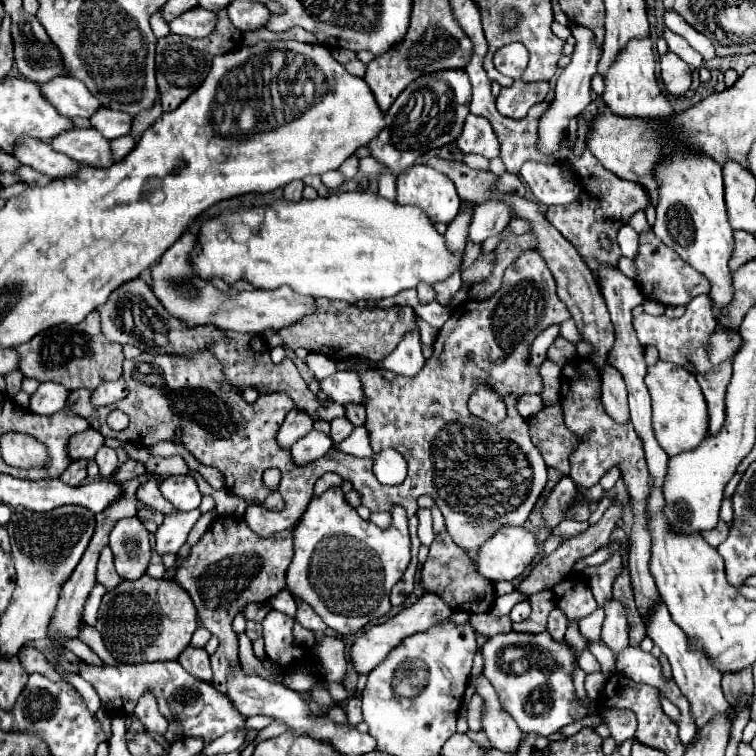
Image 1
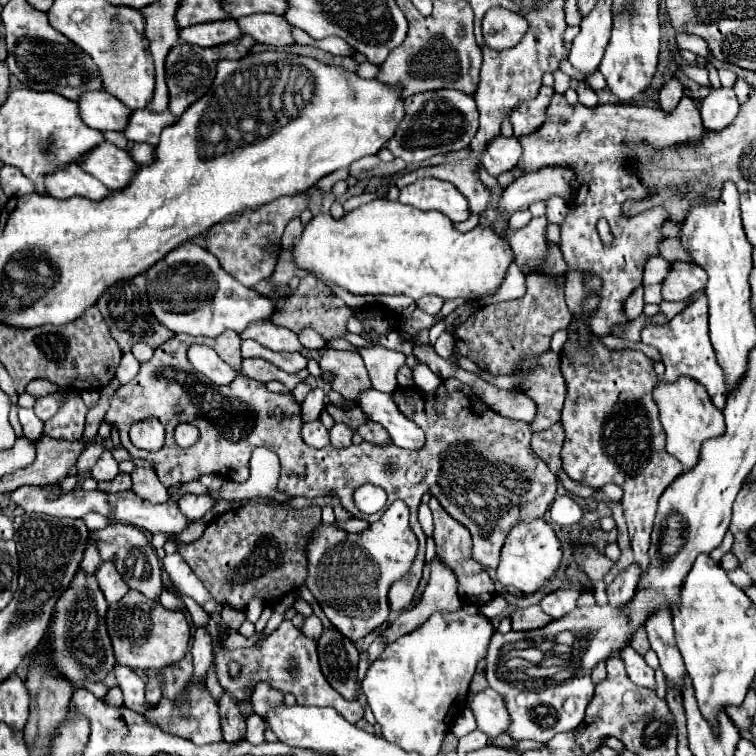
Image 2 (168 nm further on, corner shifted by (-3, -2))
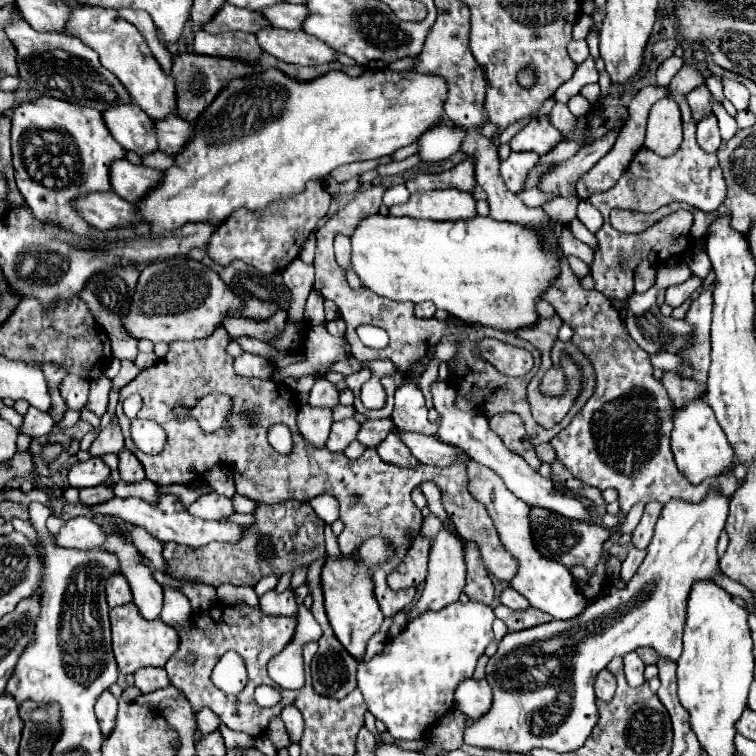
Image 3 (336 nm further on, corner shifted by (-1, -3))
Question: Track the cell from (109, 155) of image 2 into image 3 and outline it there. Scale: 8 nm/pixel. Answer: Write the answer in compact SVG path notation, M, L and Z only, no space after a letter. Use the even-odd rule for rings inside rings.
M126 158L114 160L110 166L110 188L120 198L128 200L130 204L136 204L142 200L142 196L158 184L160 172L148 166L136 166L130 164Z

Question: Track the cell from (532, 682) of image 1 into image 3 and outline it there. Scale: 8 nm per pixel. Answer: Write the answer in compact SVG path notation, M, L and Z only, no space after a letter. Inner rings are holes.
M710 488L702 502L666 502L656 522L652 542L646 548L648 554L624 590L616 590L616 586L608 588L596 598L596 602L590 602L576 620L552 620L522 632L508 632L486 666L486 680L492 686L494 704L486 716L464 730L464 742L478 748L496 748L520 754L528 754L532 748L572 752L584 744L596 726L598 710L594 704L594 678L612 658L624 656L640 646L652 646L660 656L678 660L682 654L682 628L692 582L722 574L716 556L716 542L726 526L728 504L730 498L720 494L718 488ZM604 616L614 616L614 622L602 626ZM586 622L600 622L600 630L588 632L588 636L574 648L574 656L564 664L570 672L570 688L568 704L562 708L558 696L566 690L560 688L564 680L548 680L544 684L536 682L530 670L524 668L518 652L534 642L566 634Z

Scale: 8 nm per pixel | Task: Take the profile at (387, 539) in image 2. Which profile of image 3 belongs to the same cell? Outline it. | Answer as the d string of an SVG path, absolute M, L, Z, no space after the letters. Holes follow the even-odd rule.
M374 536L358 546L356 552L350 556L338 556L338 558L326 558L322 566L322 592L324 592L324 606L326 606L326 616L330 620L330 626L336 634L336 638L342 642L342 646L356 658L360 660L366 642L378 628L382 626L382 610L376 604L374 596L374 582L372 582L372 570L388 562L396 554L394 546L390 540L384 540L380 536Z

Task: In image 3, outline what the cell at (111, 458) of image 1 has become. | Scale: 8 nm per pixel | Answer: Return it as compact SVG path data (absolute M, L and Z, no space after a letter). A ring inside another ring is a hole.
M90 458L86 462L76 462L70 468L68 482L70 486L86 488L86 486L98 486L106 482L108 476L110 476L110 468L102 462L102 458Z

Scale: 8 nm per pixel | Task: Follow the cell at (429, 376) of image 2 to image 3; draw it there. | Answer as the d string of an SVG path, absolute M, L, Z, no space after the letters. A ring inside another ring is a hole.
M436 380L430 386L432 392L432 400L434 400L434 408L440 412L442 416L442 426L438 430L438 438L450 446L458 446L462 448L472 460L476 460L482 466L492 468L506 484L508 490L512 490L520 500L524 500L526 504L534 506L534 508L546 508L552 512L558 512L566 518L572 520L582 520L582 522L590 522L590 512L588 508L582 506L580 500L572 498L570 494L562 494L558 490L556 484L552 484L550 480L542 478L536 470L532 470L518 454L510 452L502 440L490 430L488 426L488 418L482 416L480 412L460 412L454 408L454 388L450 388L450 384L446 380Z

